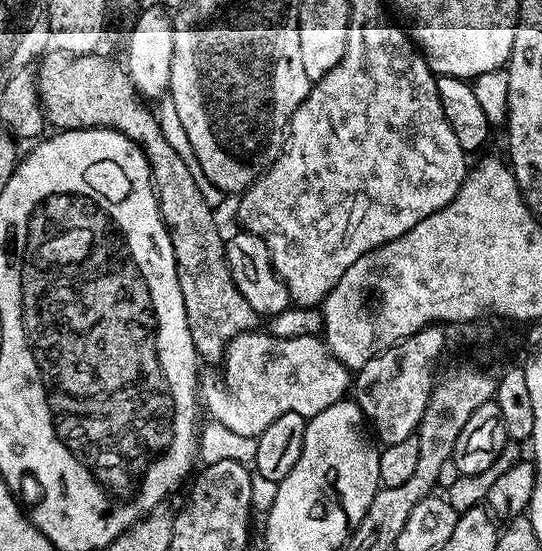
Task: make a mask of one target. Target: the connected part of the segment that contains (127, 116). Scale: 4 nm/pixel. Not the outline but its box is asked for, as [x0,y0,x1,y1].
[34,50,258,361]

